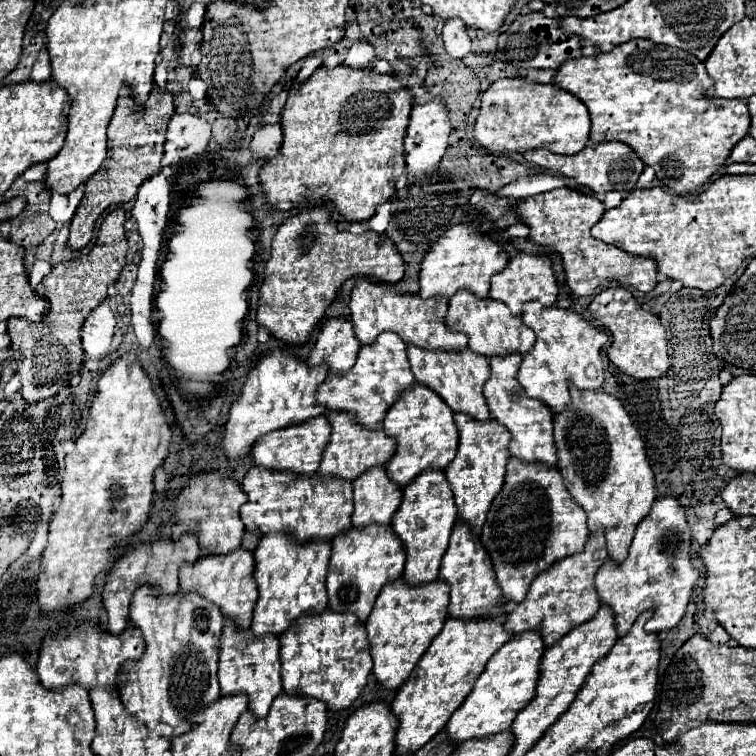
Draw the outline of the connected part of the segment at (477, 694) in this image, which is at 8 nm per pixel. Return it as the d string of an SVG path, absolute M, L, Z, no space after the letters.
M525 631L513 635L487 663L485 671L477 679L473 691L467 695L463 705L451 715L447 723L449 737L453 737L455 745L461 745L469 739L481 739L487 735L501 733L511 727L517 713L527 707L527 703L537 693L539 681L539 663L545 653L545 643L541 639L541 631Z

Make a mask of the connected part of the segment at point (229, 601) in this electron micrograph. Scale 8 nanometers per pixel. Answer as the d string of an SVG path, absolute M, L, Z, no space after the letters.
M237 547L229 555L201 555L193 565L181 565L179 569L179 587L183 591L197 591L205 599L221 607L225 617L231 617L239 623L241 629L251 625L253 605L257 601L257 583L255 583L255 557L251 551Z

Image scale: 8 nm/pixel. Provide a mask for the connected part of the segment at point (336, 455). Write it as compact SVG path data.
M325 413L331 423L331 439L323 451L319 473L337 475L347 481L355 481L363 471L371 467L385 467L395 451L395 441L385 435L383 429L365 429L353 419L353 413Z

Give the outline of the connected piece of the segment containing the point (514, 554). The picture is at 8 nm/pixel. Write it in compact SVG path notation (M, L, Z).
M511 457L507 463L505 485L491 503L481 531L481 543L493 559L503 595L515 605L521 603L531 581L559 559L581 551L587 537L587 515L569 495L561 471L541 463L529 465Z

